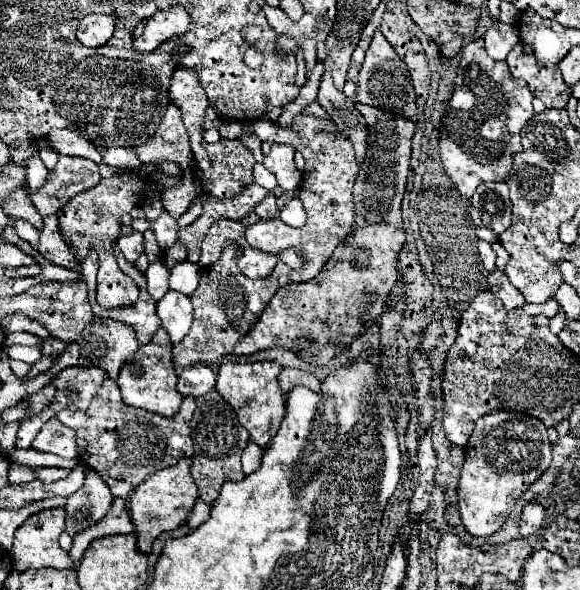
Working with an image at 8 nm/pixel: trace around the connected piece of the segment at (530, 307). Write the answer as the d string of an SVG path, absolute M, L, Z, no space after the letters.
M551 299L551 301L541 304L525 303L523 310L528 315L547 315L547 317L555 317L555 315L557 315L557 311L559 311L559 305Z

